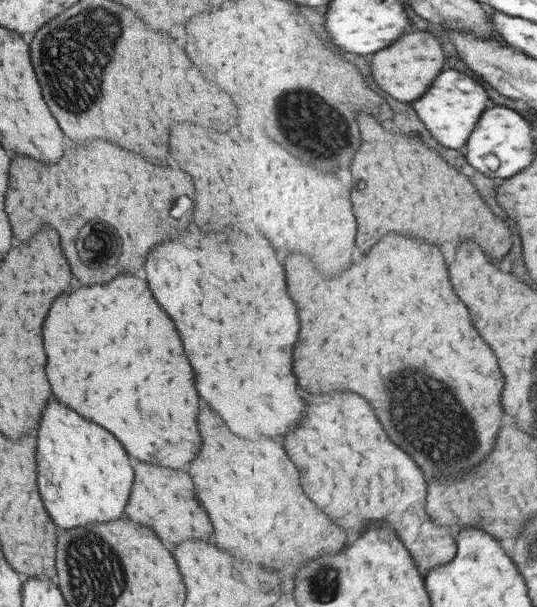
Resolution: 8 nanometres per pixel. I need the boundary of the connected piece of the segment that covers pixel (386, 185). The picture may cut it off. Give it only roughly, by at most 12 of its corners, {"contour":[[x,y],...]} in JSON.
{"contour":[[362,114],[354,164],[358,242],[394,230],[480,242],[510,226],[422,140]]}

